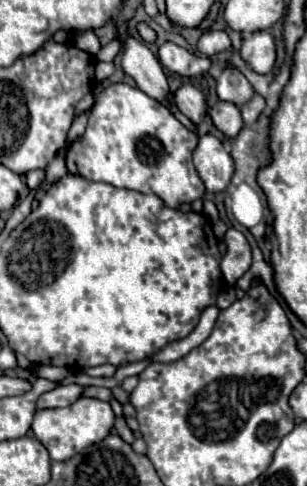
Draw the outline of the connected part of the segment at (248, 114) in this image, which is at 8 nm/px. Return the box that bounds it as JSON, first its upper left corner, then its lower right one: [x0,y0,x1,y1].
[241,95,265,125]

